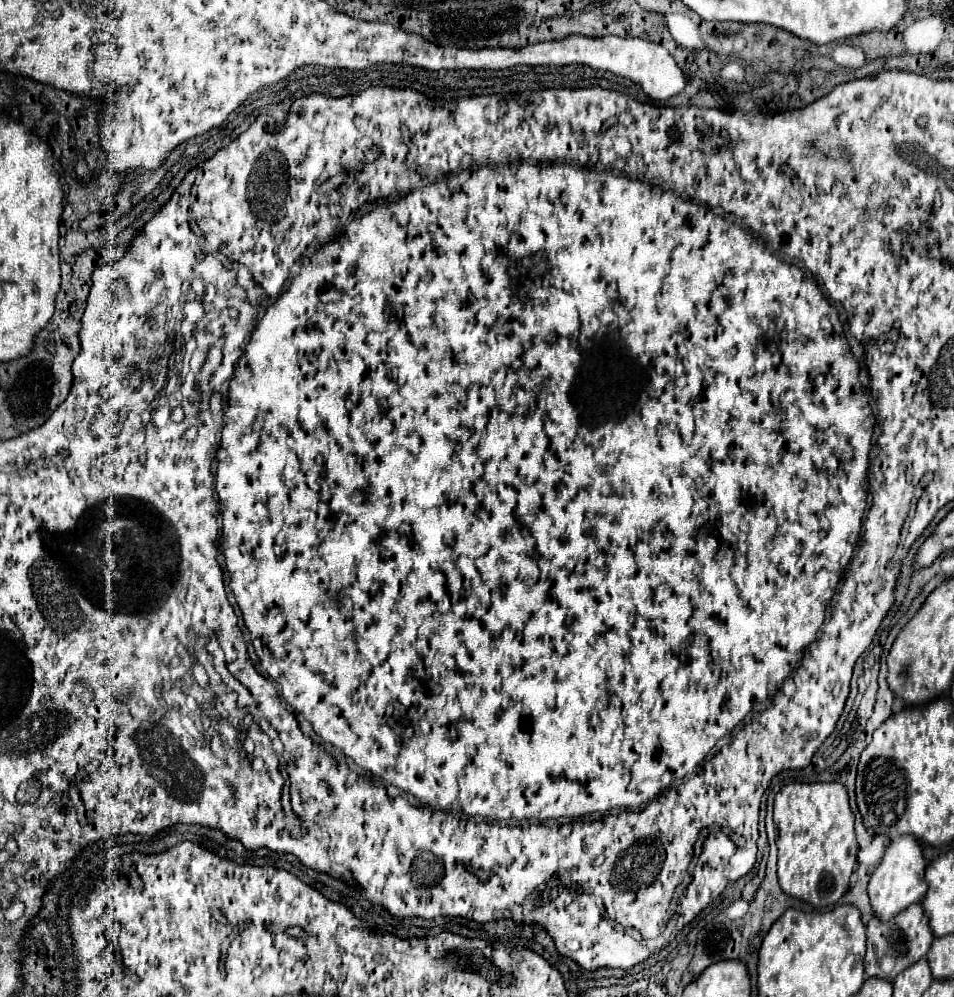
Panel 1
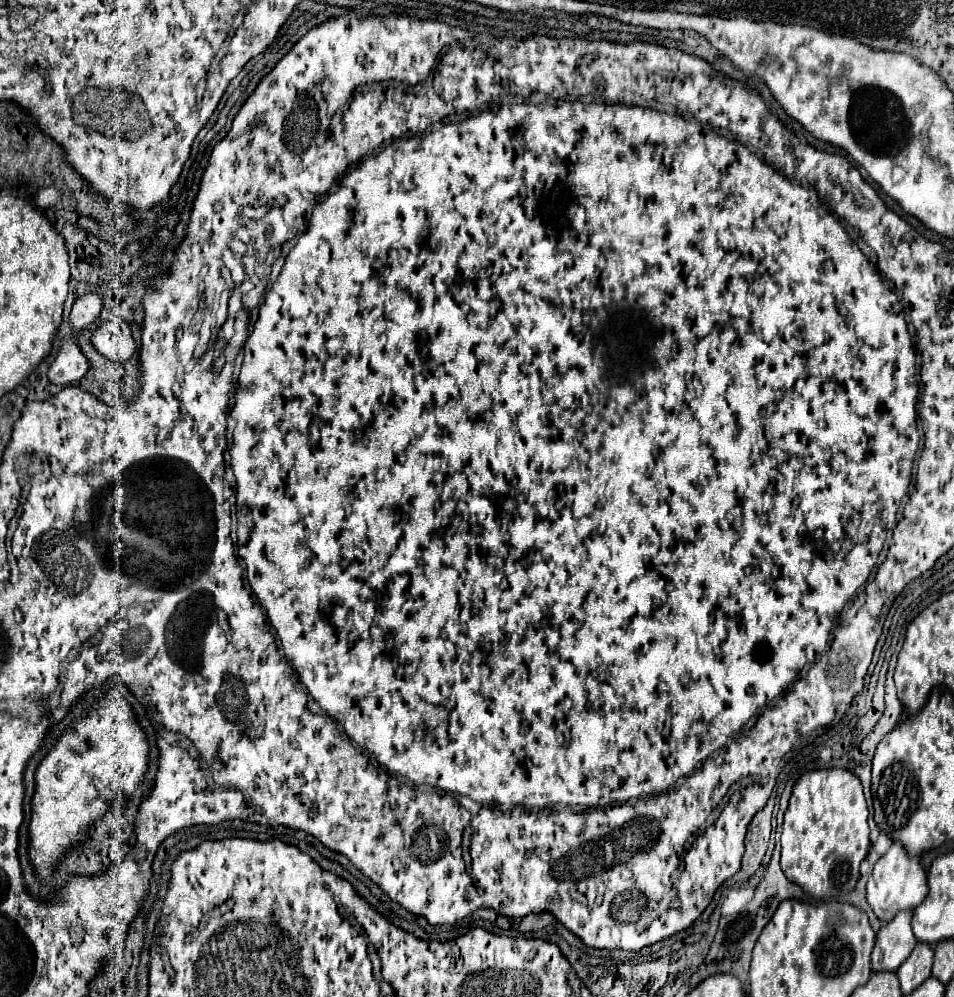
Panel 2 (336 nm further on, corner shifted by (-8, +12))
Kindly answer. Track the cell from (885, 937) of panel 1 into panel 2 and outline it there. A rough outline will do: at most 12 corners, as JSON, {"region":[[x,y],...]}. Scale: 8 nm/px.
{"region":[[911,910],[883,924],[871,954],[873,972],[895,972],[917,940]]}

